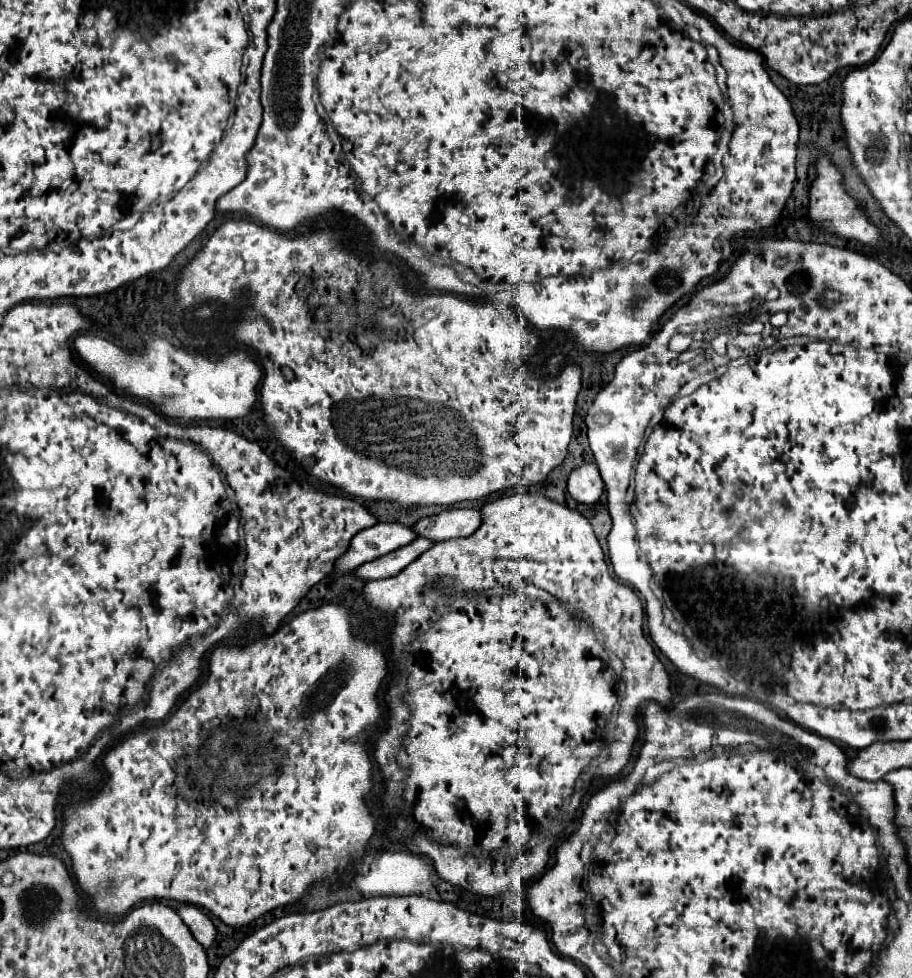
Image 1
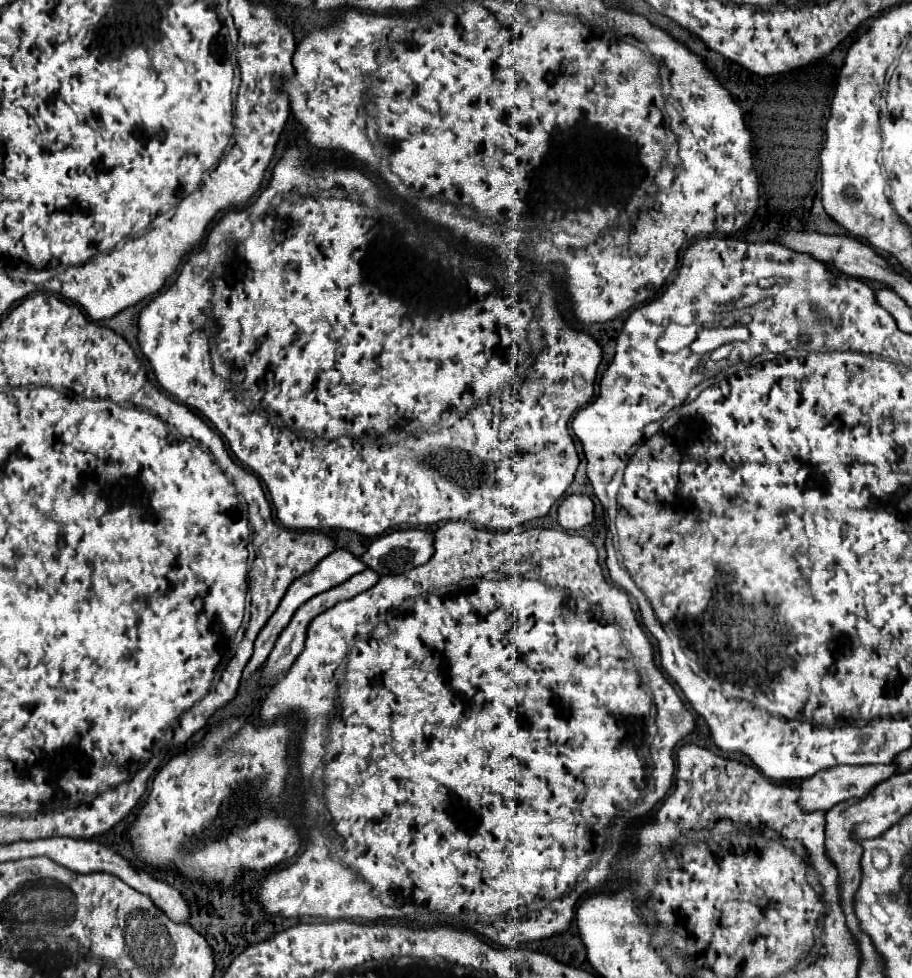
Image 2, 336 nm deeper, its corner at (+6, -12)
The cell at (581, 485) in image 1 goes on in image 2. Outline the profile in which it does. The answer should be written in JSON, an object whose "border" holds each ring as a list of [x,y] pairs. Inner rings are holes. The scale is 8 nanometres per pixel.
{"border":[[[571,494],[559,506],[559,524],[565,530],[579,530],[593,522],[593,502],[585,494]]]}

